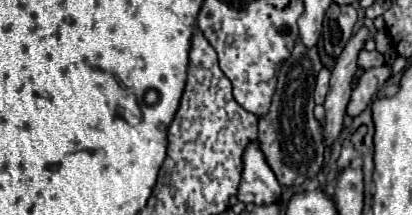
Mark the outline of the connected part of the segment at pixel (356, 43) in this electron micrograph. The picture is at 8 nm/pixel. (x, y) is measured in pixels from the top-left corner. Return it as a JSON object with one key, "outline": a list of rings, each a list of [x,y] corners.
{"outline":[[[361,26],[351,40],[347,42],[345,50],[337,58],[337,64],[331,72],[331,88],[329,96],[325,98],[325,144],[333,144],[343,128],[345,110],[351,98],[351,84],[357,72],[357,54],[363,50],[365,40],[369,38],[369,28]]]}

